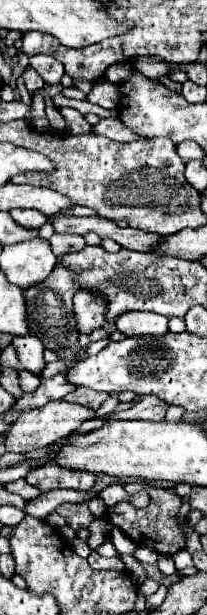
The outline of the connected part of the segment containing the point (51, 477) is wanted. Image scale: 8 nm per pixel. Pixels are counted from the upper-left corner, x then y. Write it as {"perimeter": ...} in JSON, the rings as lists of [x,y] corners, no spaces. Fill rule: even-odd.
{"perimeter":[[[55,463],[43,465],[29,469],[27,473],[27,483],[41,489],[43,493],[53,491],[53,489],[75,489],[75,491],[89,491],[95,483],[93,473],[85,471],[73,471],[73,469],[63,469]]]}

